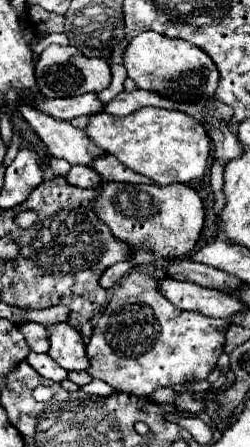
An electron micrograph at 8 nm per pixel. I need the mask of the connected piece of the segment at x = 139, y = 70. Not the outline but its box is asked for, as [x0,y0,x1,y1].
[124,31,220,101]

